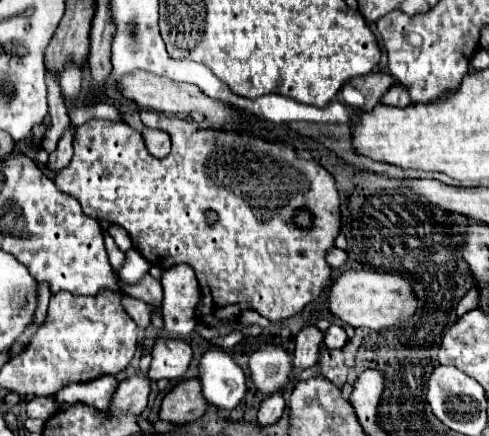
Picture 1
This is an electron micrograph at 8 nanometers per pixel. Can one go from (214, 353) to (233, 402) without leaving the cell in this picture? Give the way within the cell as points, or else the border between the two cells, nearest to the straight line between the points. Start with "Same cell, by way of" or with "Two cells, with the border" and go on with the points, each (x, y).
Same cell, by way of (224, 401)

